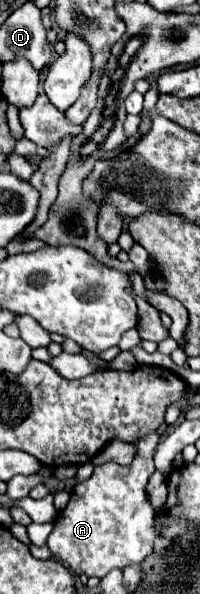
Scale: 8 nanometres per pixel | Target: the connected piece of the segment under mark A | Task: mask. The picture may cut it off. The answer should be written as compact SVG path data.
M158 432L142 434L142 438L134 442L136 456L130 466L120 466L116 462L94 466L92 476L72 488L68 506L54 520L48 548L52 556L64 562L74 574L104 578L112 568L124 570L152 554L158 534L154 530L154 508L148 500L146 484L156 470L153 456L158 442Z

